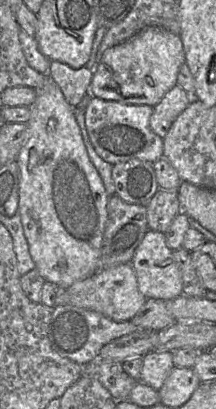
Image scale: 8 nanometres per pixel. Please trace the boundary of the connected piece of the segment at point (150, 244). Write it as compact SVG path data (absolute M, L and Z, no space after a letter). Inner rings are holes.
M150 229L135 249L131 265L135 271L138 289L147 299L170 301L182 294L182 277L172 253L165 233Z

